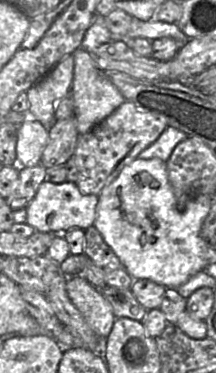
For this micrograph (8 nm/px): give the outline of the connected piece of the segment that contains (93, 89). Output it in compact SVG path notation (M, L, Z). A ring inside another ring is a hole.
M79 47L72 55L74 57L74 78L71 91L75 103L74 116L77 130L81 135L90 131L95 125L112 114L125 102L125 98L109 80L106 73L98 68L89 52Z

